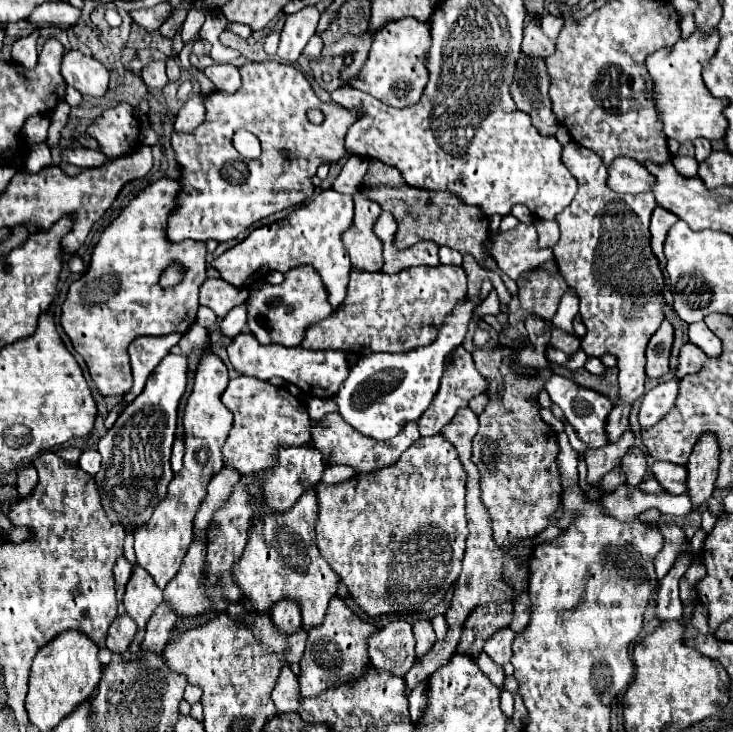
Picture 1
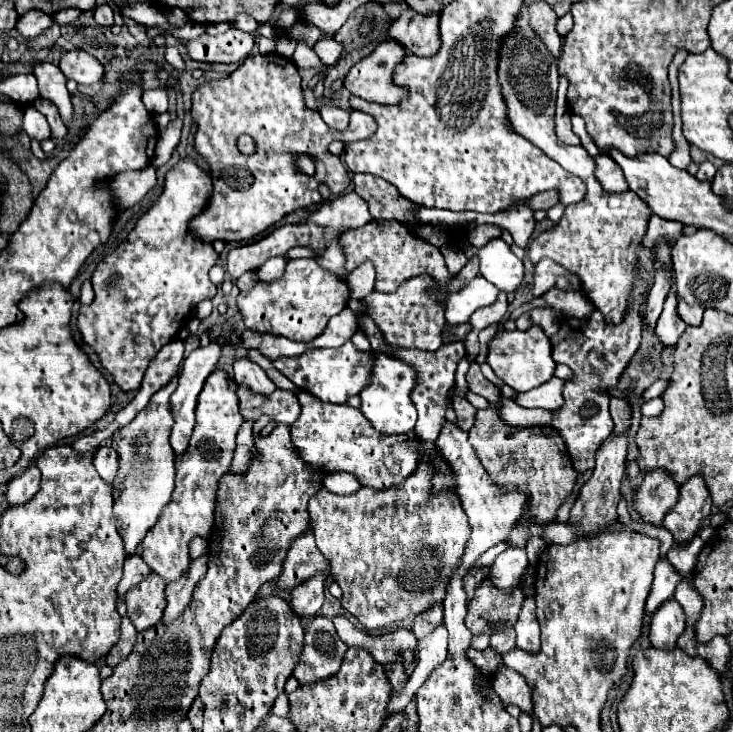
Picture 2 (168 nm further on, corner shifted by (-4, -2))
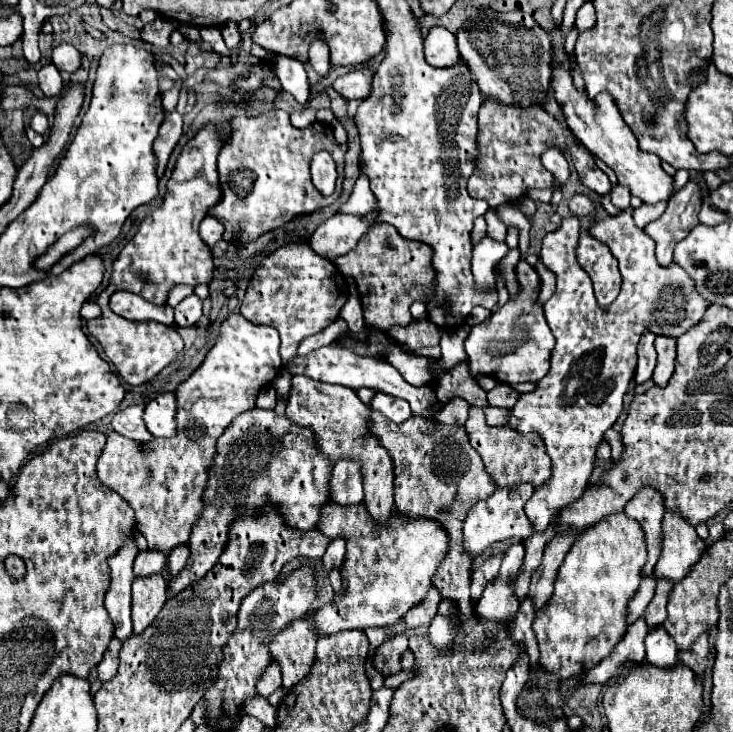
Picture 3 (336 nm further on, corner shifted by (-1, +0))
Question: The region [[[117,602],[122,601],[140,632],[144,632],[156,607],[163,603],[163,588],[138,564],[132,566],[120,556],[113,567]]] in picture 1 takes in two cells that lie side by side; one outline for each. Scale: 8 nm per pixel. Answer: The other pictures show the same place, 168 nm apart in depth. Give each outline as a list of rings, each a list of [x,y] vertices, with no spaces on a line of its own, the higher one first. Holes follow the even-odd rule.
[[[120,556],[113,567],[113,574],[115,580],[115,594],[117,602],[123,602],[123,595],[126,584],[132,574],[133,566],[129,561],[126,561],[123,556]]]
[[[138,564],[133,566],[125,587],[123,604],[126,614],[134,620],[140,632],[144,632],[148,620],[160,603],[163,603],[163,588],[156,585],[143,567]]]

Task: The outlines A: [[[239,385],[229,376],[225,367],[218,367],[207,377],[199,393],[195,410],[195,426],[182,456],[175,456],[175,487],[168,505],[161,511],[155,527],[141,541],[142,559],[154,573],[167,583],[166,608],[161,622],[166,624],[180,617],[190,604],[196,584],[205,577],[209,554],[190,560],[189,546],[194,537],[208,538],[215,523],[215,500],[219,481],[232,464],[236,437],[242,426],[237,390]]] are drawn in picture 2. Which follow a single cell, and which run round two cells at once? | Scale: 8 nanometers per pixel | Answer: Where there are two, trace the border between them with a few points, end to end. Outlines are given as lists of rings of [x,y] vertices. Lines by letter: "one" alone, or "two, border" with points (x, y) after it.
A: two, border (190, 560), (188, 568), (178, 578), (167, 584)

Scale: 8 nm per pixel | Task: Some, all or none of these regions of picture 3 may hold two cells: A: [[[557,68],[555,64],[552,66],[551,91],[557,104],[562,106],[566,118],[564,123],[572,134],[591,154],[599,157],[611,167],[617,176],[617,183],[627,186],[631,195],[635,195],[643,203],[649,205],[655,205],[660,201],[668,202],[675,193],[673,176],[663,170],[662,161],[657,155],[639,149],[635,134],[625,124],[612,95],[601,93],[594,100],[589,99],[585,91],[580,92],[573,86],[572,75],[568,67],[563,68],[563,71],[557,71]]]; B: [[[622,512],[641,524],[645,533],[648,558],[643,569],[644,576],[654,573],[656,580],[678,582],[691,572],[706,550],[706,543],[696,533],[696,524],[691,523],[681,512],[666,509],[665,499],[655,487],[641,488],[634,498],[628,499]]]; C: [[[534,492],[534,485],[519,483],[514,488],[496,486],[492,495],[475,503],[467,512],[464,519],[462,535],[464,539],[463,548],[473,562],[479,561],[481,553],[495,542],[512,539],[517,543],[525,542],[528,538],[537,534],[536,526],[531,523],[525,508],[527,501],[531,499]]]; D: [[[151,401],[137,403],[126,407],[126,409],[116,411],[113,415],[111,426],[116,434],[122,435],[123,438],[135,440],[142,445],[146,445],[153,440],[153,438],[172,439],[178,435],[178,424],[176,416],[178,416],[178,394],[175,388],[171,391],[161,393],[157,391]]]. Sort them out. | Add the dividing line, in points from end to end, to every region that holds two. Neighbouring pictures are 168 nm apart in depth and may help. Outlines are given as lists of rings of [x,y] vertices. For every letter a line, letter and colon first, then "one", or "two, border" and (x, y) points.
A: one
B: two, border (666, 509), (661, 523), (663, 533), (662, 549), (654, 564), (654, 572)
C: one
D: two, border (146, 402), (142, 419), (153, 437)

